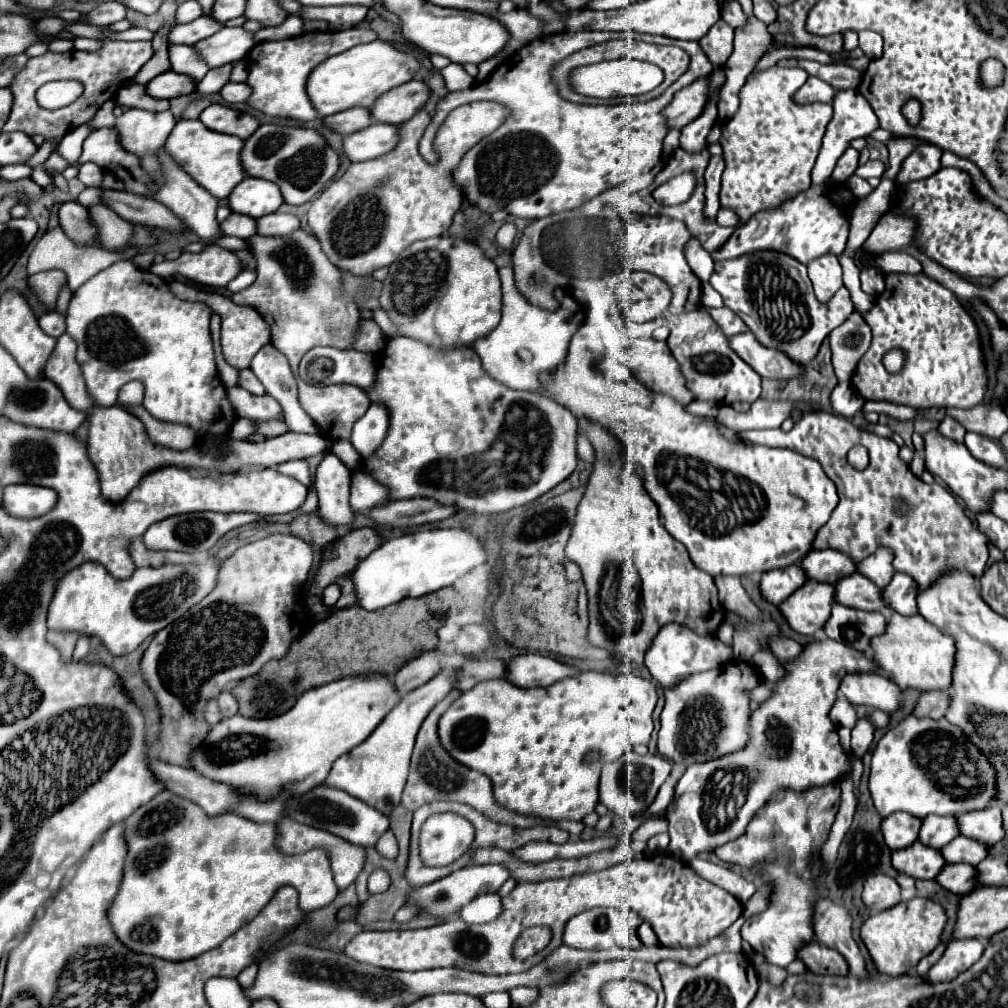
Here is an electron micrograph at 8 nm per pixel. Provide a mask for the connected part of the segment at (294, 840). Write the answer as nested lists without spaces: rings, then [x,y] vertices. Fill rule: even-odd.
[[[162,791],[150,803],[136,809],[132,817],[124,821],[124,825],[128,857],[120,891],[108,911],[112,929],[126,947],[170,961],[186,961],[214,949],[226,937],[234,935],[242,925],[250,923],[284,885],[298,889],[300,905],[308,913],[328,905],[338,894],[338,889],[346,889],[354,883],[366,861],[364,847],[352,845],[322,829],[314,829],[284,817],[282,821],[278,821],[276,837],[276,823],[254,823],[238,815],[208,817],[200,805],[170,791]],[[274,841],[284,855],[276,849]],[[304,851],[308,851],[310,856],[296,855]]]

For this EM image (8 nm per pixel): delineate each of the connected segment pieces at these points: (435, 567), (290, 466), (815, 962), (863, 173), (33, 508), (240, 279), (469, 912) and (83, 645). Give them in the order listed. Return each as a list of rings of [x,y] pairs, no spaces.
[[[428,529],[408,533],[382,543],[354,571],[354,587],[360,607],[376,611],[406,597],[422,597],[452,585],[458,577],[490,559],[482,541],[466,529]]]
[[[288,461],[282,463],[278,467],[274,467],[278,473],[290,475],[294,479],[298,479],[300,483],[304,483],[306,487],[310,487],[310,471],[308,471],[308,461]]]
[[[816,941],[804,945],[798,959],[806,961],[806,967],[812,973],[820,973],[820,975],[846,975],[848,973],[846,959],[830,947],[820,947]]]
[[[868,161],[862,167],[856,169],[856,175],[862,179],[870,179],[870,177],[882,177],[884,173],[884,165],[880,161]]]
[[[8,485],[4,489],[4,509],[14,517],[40,517],[56,505],[56,495],[48,487]]]
[[[244,267],[244,269],[228,283],[228,291],[230,291],[230,293],[238,293],[238,289],[246,289],[246,285],[252,285],[250,281],[254,281],[254,269]]]
[[[486,893],[486,895],[478,895],[474,901],[470,901],[462,911],[460,911],[460,919],[466,923],[490,923],[494,921],[498,915],[502,913],[502,901],[496,893]]]
[[[80,637],[80,639],[76,641],[76,649],[74,649],[74,661],[84,659],[84,657],[88,655],[88,651],[90,651],[90,637]]]

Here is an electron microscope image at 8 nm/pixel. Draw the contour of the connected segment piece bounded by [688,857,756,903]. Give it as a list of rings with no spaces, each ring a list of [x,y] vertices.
[[[698,857],[690,859],[688,861],[692,865],[692,869],[702,875],[704,879],[708,879],[710,883],[722,887],[724,891],[728,891],[730,895],[734,895],[740,903],[746,903],[754,891],[756,891],[756,885],[746,881],[738,871],[734,869],[728,869],[728,867],[720,867],[716,863],[710,863],[710,861],[702,861]]]

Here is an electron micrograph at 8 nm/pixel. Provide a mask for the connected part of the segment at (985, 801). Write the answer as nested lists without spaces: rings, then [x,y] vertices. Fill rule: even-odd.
[[[910,715],[900,721],[894,729],[886,731],[886,735],[876,745],[872,755],[872,769],[870,769],[870,793],[874,799],[874,807],[882,817],[888,817],[896,811],[906,811],[914,817],[926,815],[962,815],[974,809],[986,809],[992,801],[996,801],[996,769],[988,761],[988,757],[974,745],[966,733],[952,725],[946,719],[930,719],[930,717],[916,717]]]

